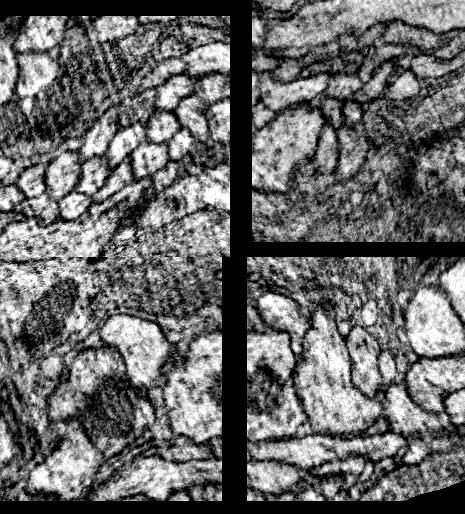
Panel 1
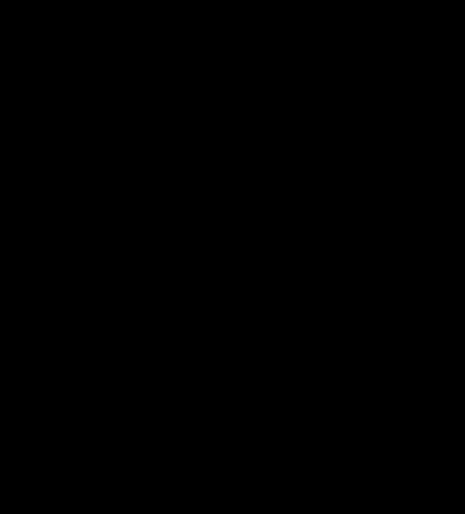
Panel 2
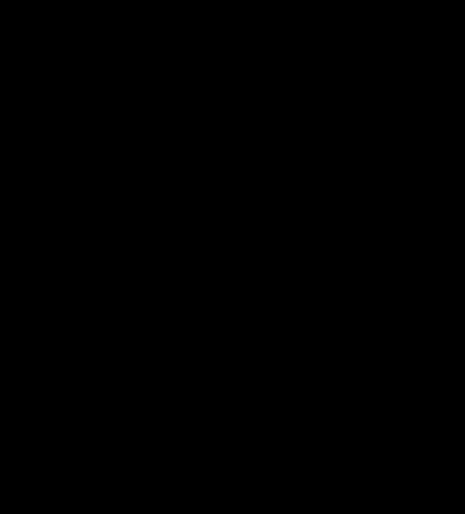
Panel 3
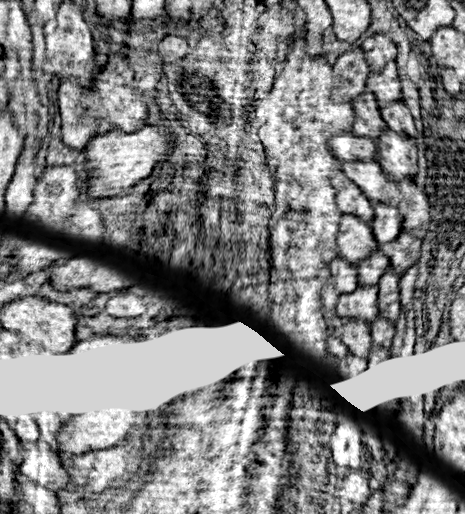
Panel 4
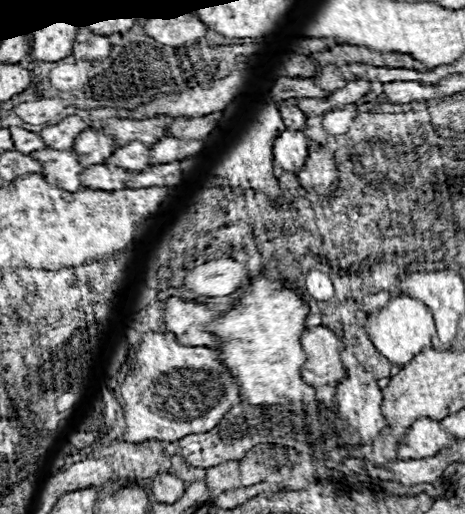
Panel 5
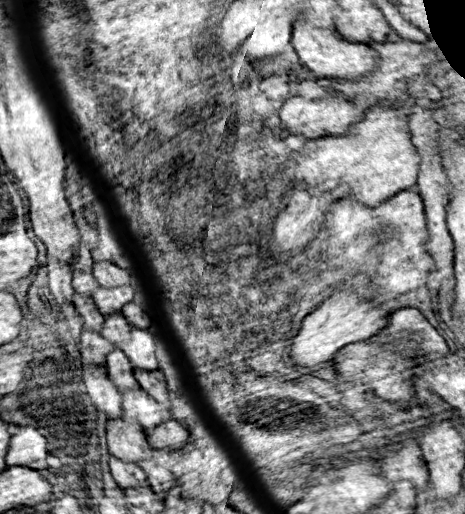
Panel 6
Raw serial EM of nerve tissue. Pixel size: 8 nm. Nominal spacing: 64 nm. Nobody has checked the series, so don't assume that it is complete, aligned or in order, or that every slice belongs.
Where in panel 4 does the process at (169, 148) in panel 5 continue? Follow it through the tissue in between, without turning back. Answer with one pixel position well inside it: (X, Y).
(387, 230)

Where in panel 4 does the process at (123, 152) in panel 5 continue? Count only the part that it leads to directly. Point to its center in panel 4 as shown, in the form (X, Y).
(366, 176)

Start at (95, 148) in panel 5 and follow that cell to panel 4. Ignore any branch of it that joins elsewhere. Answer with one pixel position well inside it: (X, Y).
(398, 155)

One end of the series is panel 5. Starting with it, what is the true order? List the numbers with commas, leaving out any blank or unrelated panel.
5, 1, 6, 4

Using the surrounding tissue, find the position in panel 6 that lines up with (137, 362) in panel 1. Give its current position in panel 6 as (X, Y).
(348, 331)

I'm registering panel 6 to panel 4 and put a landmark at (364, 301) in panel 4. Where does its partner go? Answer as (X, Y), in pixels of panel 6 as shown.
(109, 300)

